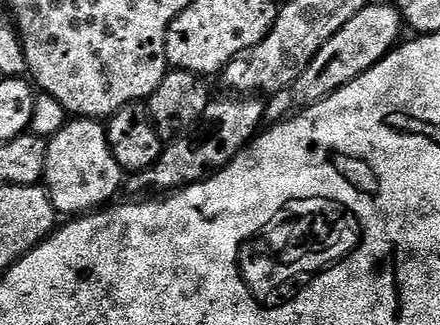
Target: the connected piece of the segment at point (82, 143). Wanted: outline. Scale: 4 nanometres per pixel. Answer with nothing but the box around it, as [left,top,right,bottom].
[44,117,123,217]

